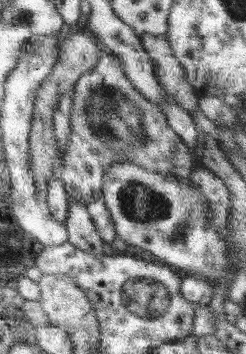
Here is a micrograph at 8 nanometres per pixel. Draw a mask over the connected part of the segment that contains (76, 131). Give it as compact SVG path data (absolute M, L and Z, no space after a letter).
M102 50L96 65L84 75L81 75L75 87L70 91L73 99L71 109L71 132L67 143L63 143L64 168L60 178L67 189L69 197L76 192L78 199L86 205L100 195L105 171L117 163L134 163L145 167L147 170L154 170L163 175L173 175L177 178L187 179L193 170L198 167L194 163L191 150L176 135L175 131L168 126L165 113L158 105L146 99L128 81L123 70L120 58L114 53Z

